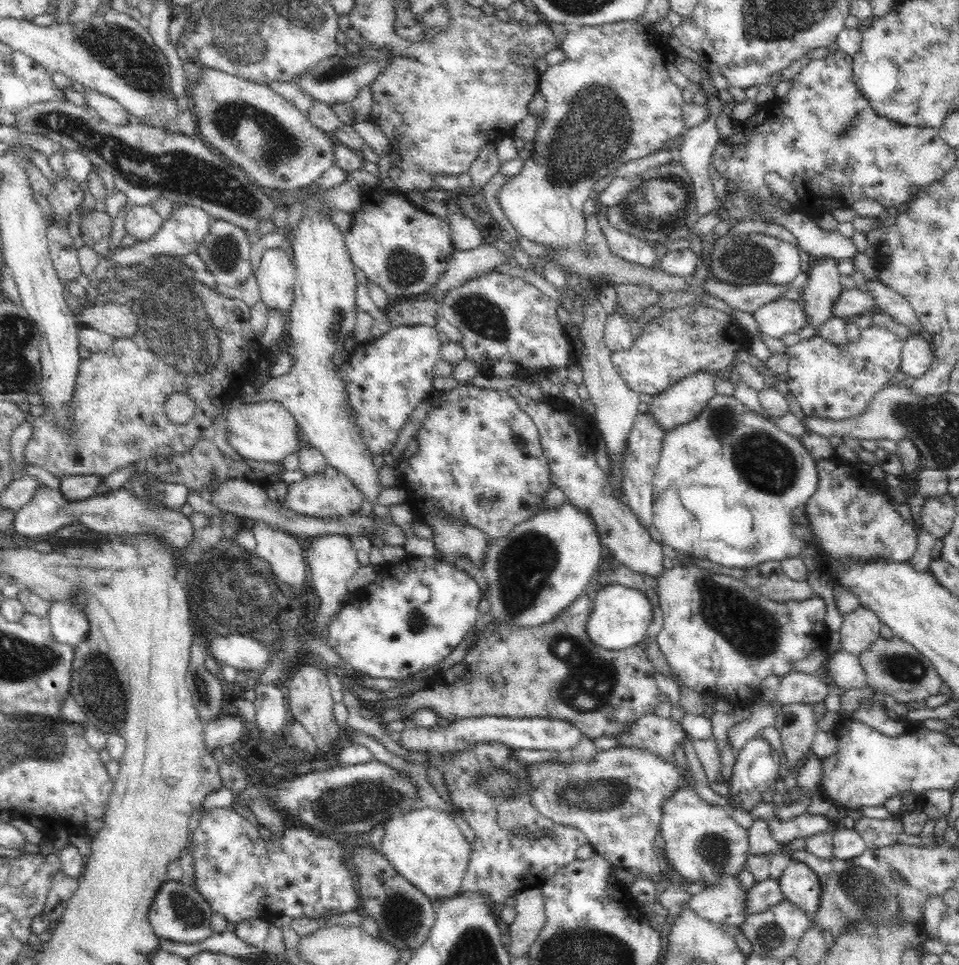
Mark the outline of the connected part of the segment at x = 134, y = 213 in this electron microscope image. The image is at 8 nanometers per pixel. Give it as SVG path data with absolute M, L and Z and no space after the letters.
M136 205L127 212L124 226L127 234L136 236L140 242L146 242L161 229L164 220L154 210L152 205Z

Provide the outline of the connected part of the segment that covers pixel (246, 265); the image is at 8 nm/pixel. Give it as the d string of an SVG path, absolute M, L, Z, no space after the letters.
M222 219L210 221L209 233L198 245L196 253L205 264L205 268L212 274L215 280L216 290L225 292L225 288L240 288L251 274L250 246L253 240L248 233L236 225L232 225Z

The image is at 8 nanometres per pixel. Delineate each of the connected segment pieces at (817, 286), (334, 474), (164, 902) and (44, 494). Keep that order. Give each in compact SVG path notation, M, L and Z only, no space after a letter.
M821 258L812 268L806 268L808 281L803 293L806 314L810 326L817 330L833 318L833 306L843 292L837 263L838 258Z
M328 465L319 473L307 475L300 482L293 482L287 485L287 495L281 503L284 508L292 510L301 515L330 518L346 516L355 512L362 504L360 491L352 485L352 481L338 469Z
M166 879L158 892L155 893L154 900L148 908L148 921L153 932L159 939L166 939L174 942L202 942L212 936L211 917L213 910L208 901L197 891L178 880Z
M42 484L41 489L36 491L32 500L22 506L20 510L15 512L12 530L14 535L10 537L26 537L35 538L38 536L46 536L50 532L56 532L60 528L68 524L80 523L82 527L94 532L108 532L110 534L153 534L159 536L160 540L166 540L178 550L189 549L193 543L195 528L188 516L183 515L180 510L164 509L162 505L154 505L152 501L144 499L144 497L136 497L132 491L126 489L116 489L108 494L96 494L86 500L72 502L66 500L64 495L59 491L49 489Z

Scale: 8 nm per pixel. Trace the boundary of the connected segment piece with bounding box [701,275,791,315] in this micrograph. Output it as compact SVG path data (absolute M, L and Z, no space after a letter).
M710 275L701 288L703 293L724 301L732 309L753 315L762 306L777 301L780 294L790 290L791 284L737 285L718 280Z

